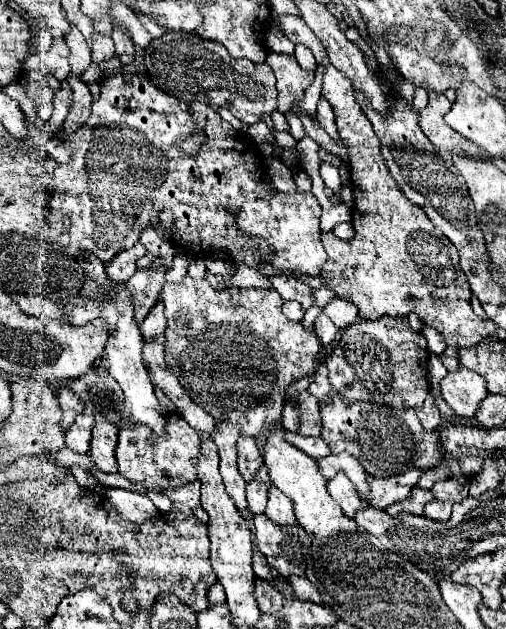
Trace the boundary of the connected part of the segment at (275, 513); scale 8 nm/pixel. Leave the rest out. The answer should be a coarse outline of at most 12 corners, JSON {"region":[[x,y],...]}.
{"region":[[269,487],[265,515],[279,525],[297,523],[291,499]]}

